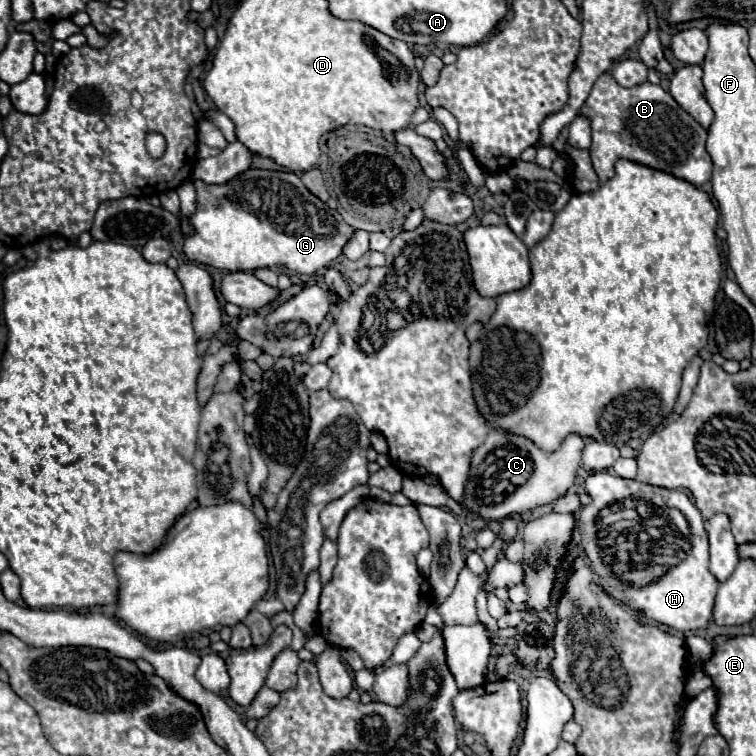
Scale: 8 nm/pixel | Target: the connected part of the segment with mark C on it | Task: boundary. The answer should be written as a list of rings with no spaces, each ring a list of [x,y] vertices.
[[[491,431],[485,443],[479,445],[471,455],[469,479],[465,483],[461,505],[487,523],[549,505],[563,497],[575,483],[583,447],[585,443],[581,437],[569,435],[555,453],[547,455],[525,437],[517,437],[505,431]]]

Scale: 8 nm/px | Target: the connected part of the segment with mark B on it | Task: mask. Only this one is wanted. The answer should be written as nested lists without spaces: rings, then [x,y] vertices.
[[[603,73],[593,83],[589,97],[577,115],[591,121],[593,143],[589,155],[601,183],[613,177],[613,165],[617,159],[629,159],[669,173],[695,187],[701,187],[711,179],[713,161],[705,151],[707,131],[659,85],[643,83],[627,89],[621,87],[611,73]]]

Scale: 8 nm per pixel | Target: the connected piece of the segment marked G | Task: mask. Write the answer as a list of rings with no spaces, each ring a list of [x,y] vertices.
[[[249,169],[225,185],[209,185],[201,179],[195,181],[197,189],[197,211],[191,217],[195,235],[185,237],[185,255],[191,261],[213,265],[225,271],[255,271],[261,267],[283,265],[297,273],[315,273],[329,267],[333,259],[343,253],[345,243],[353,235],[353,227],[343,221],[339,211],[329,209],[317,199],[303,181],[291,171],[263,171]]]

